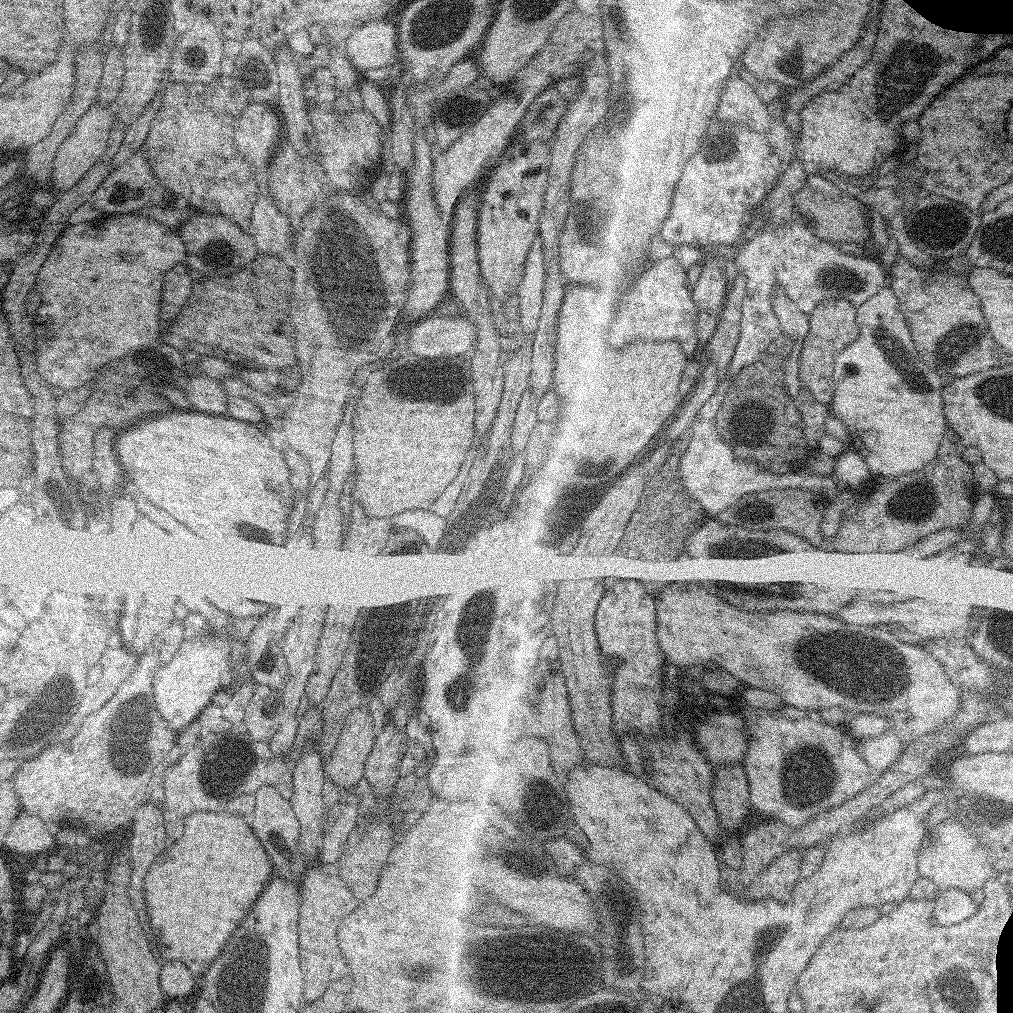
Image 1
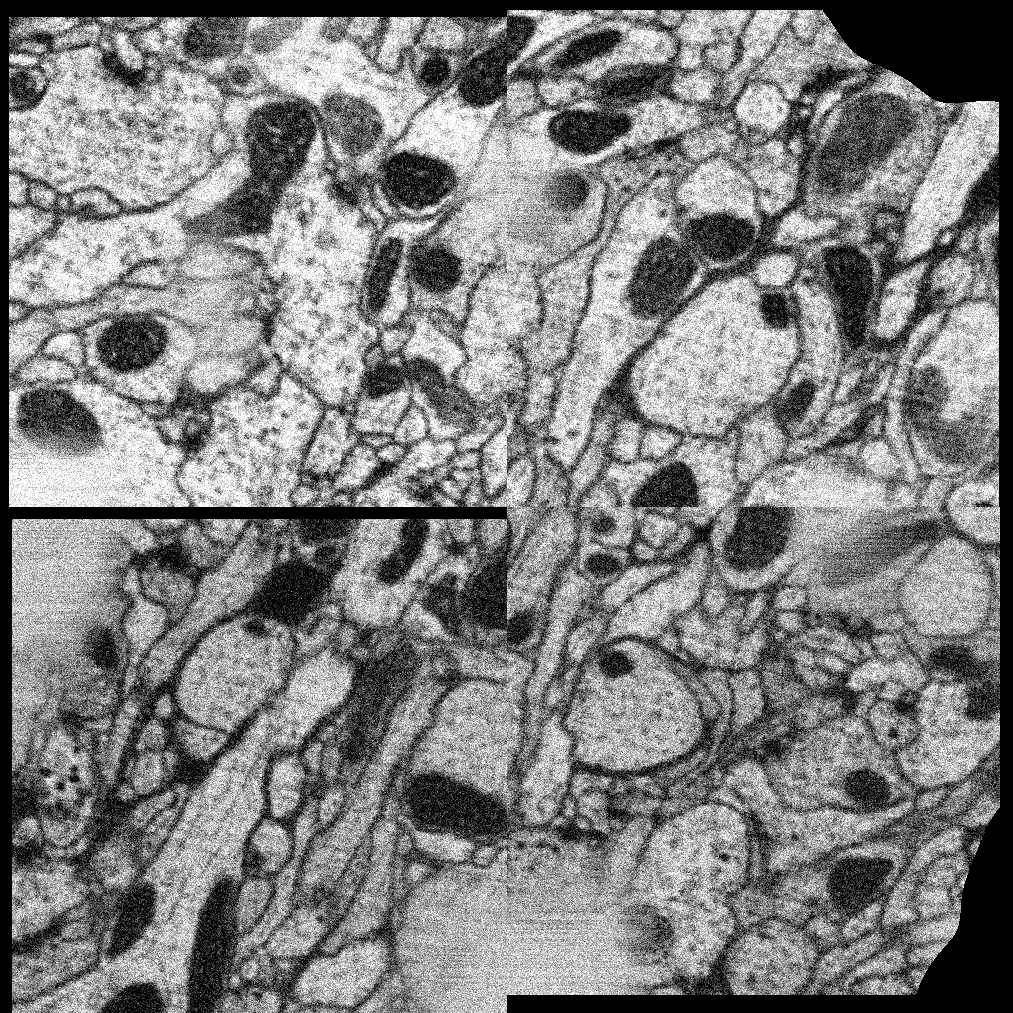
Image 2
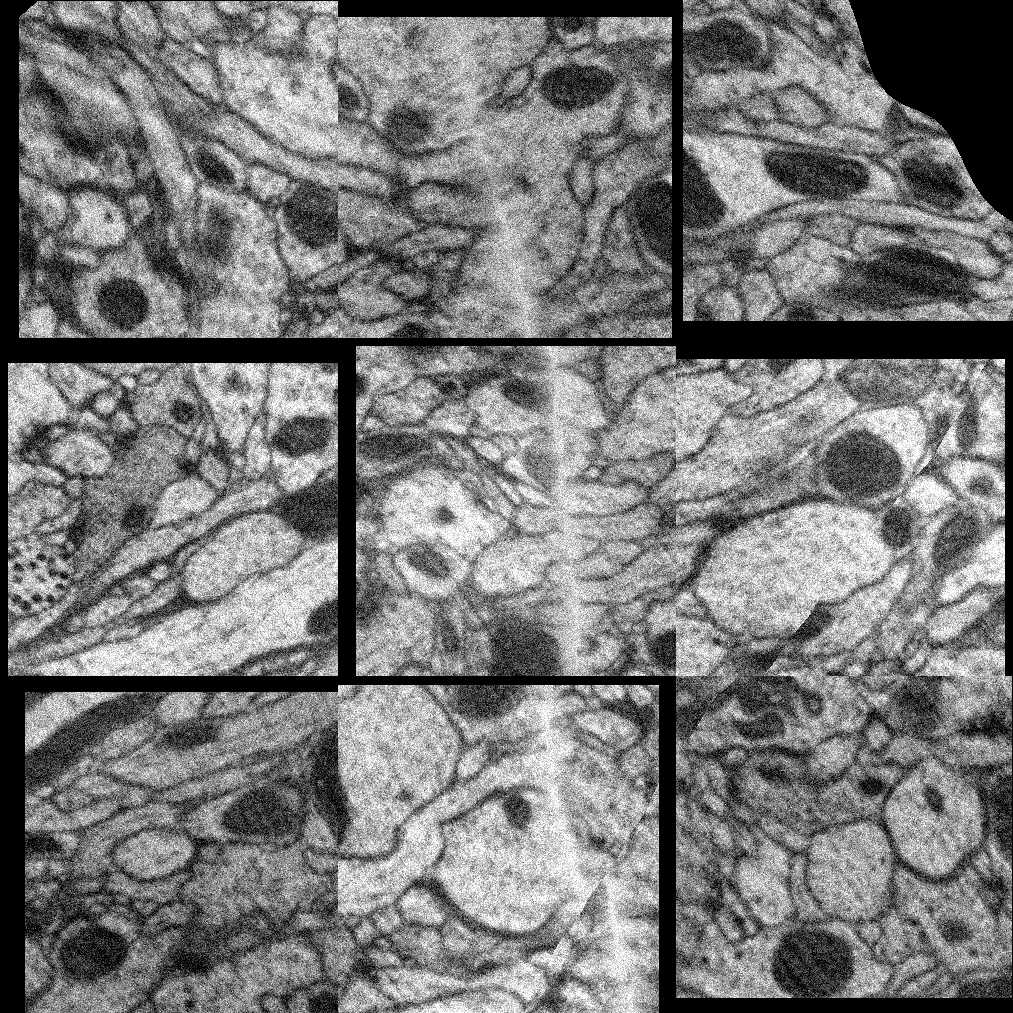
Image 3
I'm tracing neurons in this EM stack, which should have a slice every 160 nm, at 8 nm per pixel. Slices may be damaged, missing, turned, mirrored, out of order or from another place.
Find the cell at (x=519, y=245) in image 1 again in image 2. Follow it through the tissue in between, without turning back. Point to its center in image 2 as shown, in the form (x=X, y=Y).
(x=298, y=937)

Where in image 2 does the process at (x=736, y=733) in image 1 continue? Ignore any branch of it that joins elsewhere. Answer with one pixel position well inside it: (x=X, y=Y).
(x=210, y=375)

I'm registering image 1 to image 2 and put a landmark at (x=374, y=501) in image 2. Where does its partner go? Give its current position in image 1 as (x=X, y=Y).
(x=490, y=708)

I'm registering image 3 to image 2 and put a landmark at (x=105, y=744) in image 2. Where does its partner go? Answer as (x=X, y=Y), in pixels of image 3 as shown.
(x=87, y=569)

